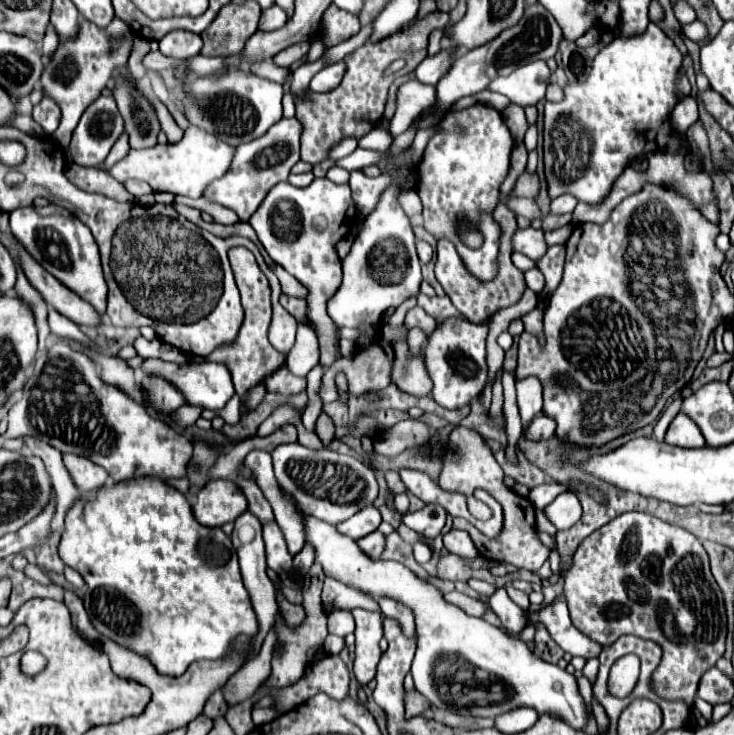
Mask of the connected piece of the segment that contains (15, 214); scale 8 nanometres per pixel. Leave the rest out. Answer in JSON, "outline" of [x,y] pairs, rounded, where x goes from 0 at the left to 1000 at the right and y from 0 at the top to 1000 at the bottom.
{"outline":[[[82,279],[63,282],[27,282],[14,290],[14,314],[27,328],[27,333],[82,385],[106,399],[114,410],[128,415],[136,426],[144,423],[144,382],[136,363],[134,333],[125,322],[125,314]]]}

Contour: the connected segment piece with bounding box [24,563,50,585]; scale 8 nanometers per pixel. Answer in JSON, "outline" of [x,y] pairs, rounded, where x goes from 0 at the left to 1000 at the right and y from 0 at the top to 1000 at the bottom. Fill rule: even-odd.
{"outline":[[[38,766],[33,776],[34,781],[41,786],[49,789],[54,795],[68,795],[67,786],[54,777],[54,774],[46,766]]]}

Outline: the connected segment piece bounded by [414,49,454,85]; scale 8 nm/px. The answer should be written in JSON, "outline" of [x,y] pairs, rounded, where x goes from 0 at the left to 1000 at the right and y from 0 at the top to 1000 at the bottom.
{"outline":[[[602,67],[597,75],[591,78],[580,78],[564,97],[564,107],[572,113],[586,113],[594,116],[594,110],[610,97],[610,91],[616,88],[619,78],[613,72],[613,67]]]}

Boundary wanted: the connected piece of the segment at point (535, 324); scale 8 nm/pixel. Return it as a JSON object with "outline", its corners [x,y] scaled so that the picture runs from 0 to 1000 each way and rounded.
{"outline":[[[732,416],[730,420],[725,420],[722,426],[717,426],[711,431],[714,437],[714,445],[719,453],[725,453],[733,459],[734,464],[741,464],[740,454],[740,420],[736,416]]]}

